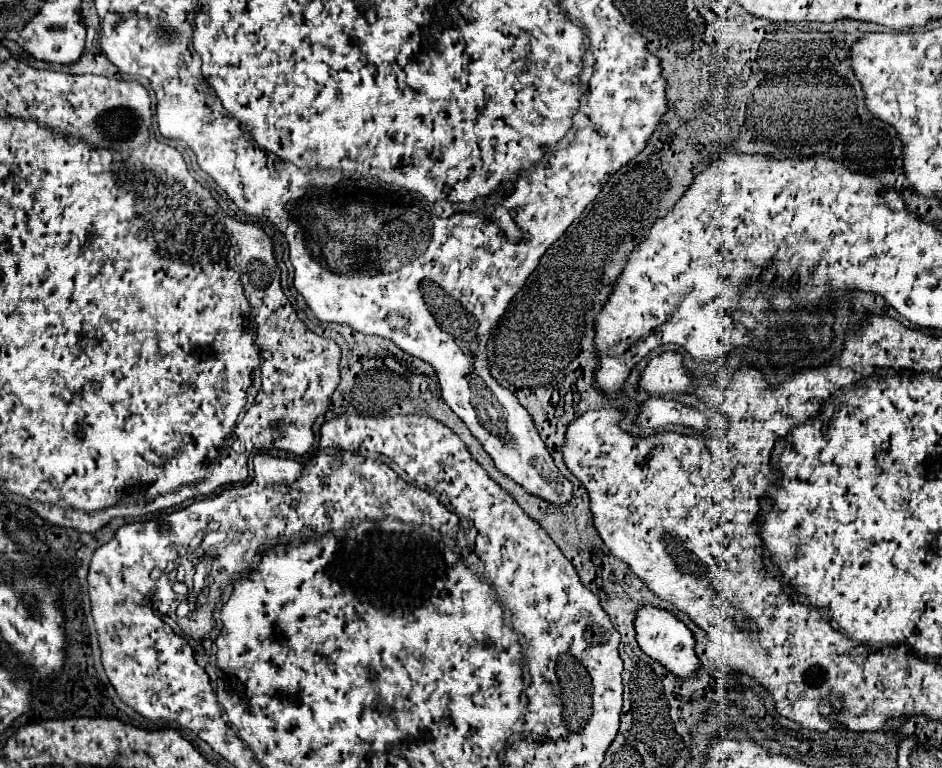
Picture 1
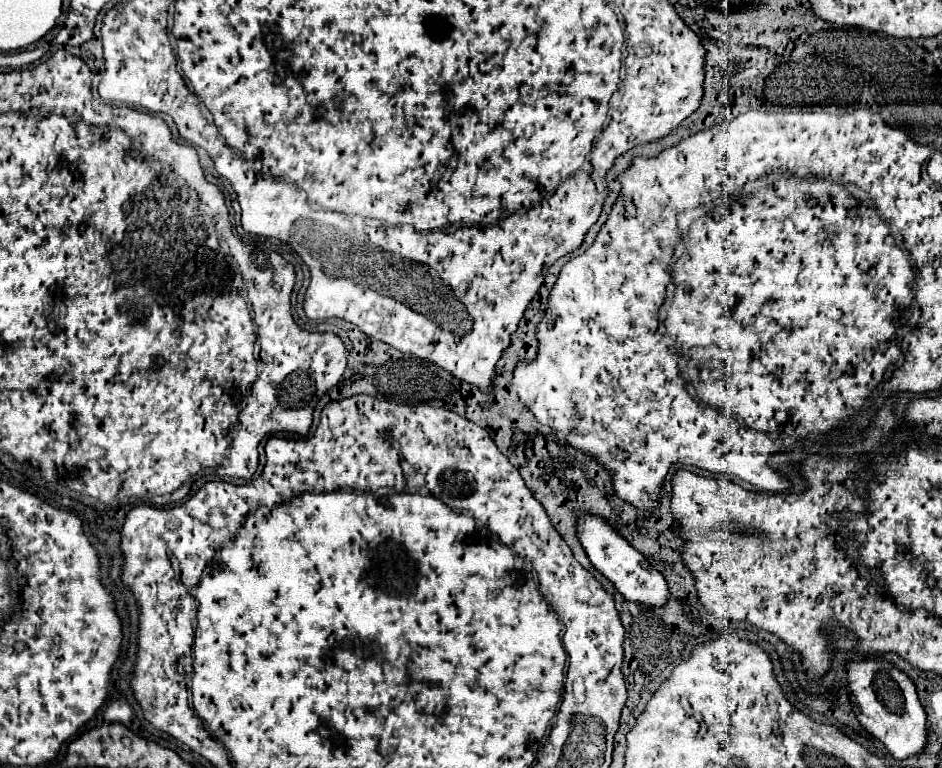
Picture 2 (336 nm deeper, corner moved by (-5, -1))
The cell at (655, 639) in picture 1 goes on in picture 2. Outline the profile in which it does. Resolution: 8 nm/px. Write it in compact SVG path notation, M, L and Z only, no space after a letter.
M579 512L579 524L577 524L577 534L579 540L591 560L591 564L615 586L615 590L629 602L635 604L645 604L645 606L657 606L663 608L667 606L671 594L669 594L669 586L665 576L655 570L637 550L633 550L633 546L621 538L603 518L599 516L591 516L585 512Z

